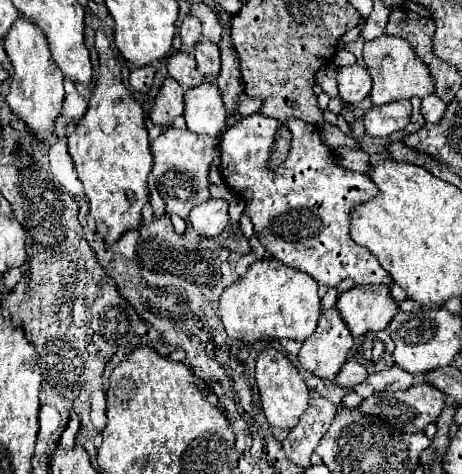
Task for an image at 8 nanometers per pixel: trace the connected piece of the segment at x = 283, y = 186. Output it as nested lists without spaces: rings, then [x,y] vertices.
[[[255,113],[243,117],[221,135],[223,179],[245,199],[245,213],[255,225],[257,239],[283,265],[311,275],[321,285],[335,287],[343,279],[353,279],[355,285],[391,285],[391,275],[349,235],[349,211],[357,203],[375,197],[377,187],[367,175],[339,167],[333,151],[321,141],[317,129],[299,119],[285,121],[293,137],[287,161],[277,169],[269,169],[271,147],[281,125],[279,119]]]

